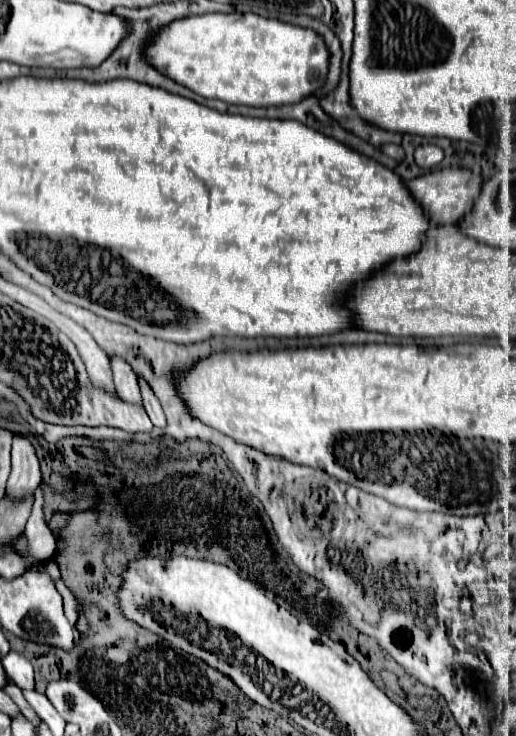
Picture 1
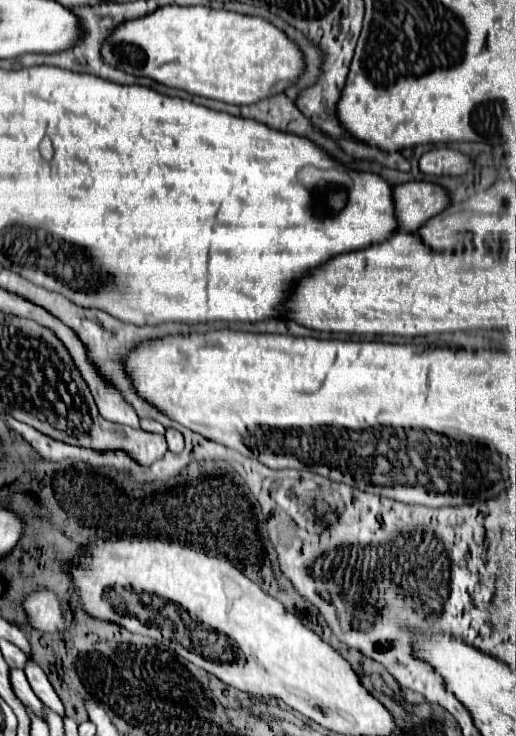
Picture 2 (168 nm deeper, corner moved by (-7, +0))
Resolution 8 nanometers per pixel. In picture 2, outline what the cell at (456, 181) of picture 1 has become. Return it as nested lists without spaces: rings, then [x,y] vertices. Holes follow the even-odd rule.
[[[407,182],[407,184],[395,186],[393,188],[393,198],[395,198],[399,230],[407,230],[407,232],[417,232],[427,220],[441,214],[451,204],[449,192],[443,186],[433,184],[433,182]]]

